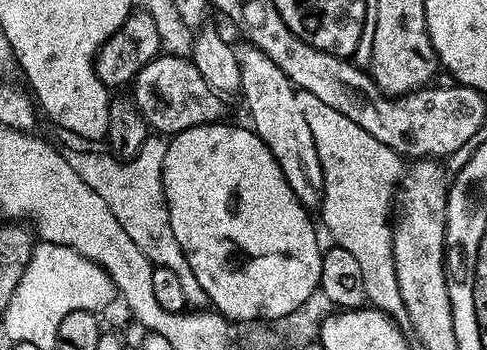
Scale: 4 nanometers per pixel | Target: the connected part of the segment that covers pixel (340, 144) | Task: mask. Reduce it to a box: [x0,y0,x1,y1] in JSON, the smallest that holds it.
[297,91,408,325]

